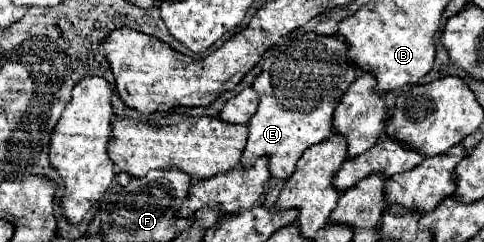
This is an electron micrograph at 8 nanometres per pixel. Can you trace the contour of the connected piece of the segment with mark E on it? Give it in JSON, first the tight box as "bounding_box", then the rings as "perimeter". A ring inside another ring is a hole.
{"bounding_box":[241,32,359,180],"perimeter":[[[315,32],[283,36],[263,60],[263,72],[253,80],[253,90],[259,96],[259,108],[249,120],[249,138],[241,156],[241,166],[251,168],[259,156],[269,158],[269,172],[273,178],[287,180],[295,172],[295,162],[313,144],[327,140],[333,134],[331,118],[345,94],[347,86],[359,76],[359,70],[347,58],[347,44],[337,36],[319,36]]]}

